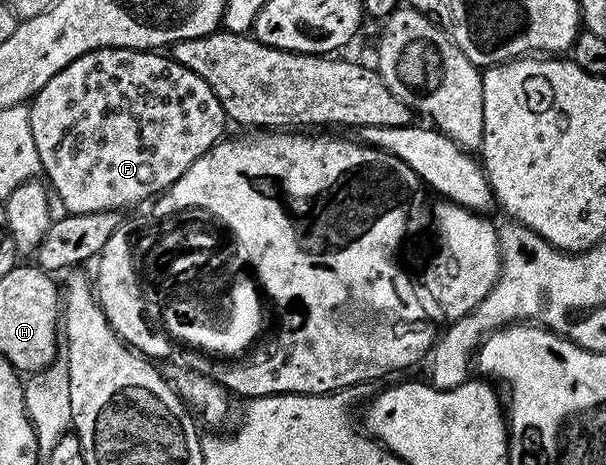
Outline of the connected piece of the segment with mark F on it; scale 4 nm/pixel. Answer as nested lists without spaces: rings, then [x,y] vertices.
[[[93,49],[89,53],[84,53],[79,59],[67,63],[67,67],[59,71],[59,75],[52,77],[33,96],[28,110],[31,119],[31,136],[35,138],[35,151],[39,151],[41,160],[41,173],[48,188],[56,197],[63,199],[63,207],[67,207],[69,213],[98,213],[112,209],[125,211],[128,205],[137,205],[140,201],[148,202],[156,198],[170,185],[174,185],[185,174],[187,167],[195,163],[195,159],[202,157],[212,145],[222,140],[224,133],[221,132],[224,131],[225,125],[227,126],[225,112],[219,99],[215,99],[215,91],[211,91],[211,87],[207,87],[207,83],[203,83],[203,79],[199,79],[195,71],[187,71],[187,67],[183,67],[164,52],[143,49]]]

